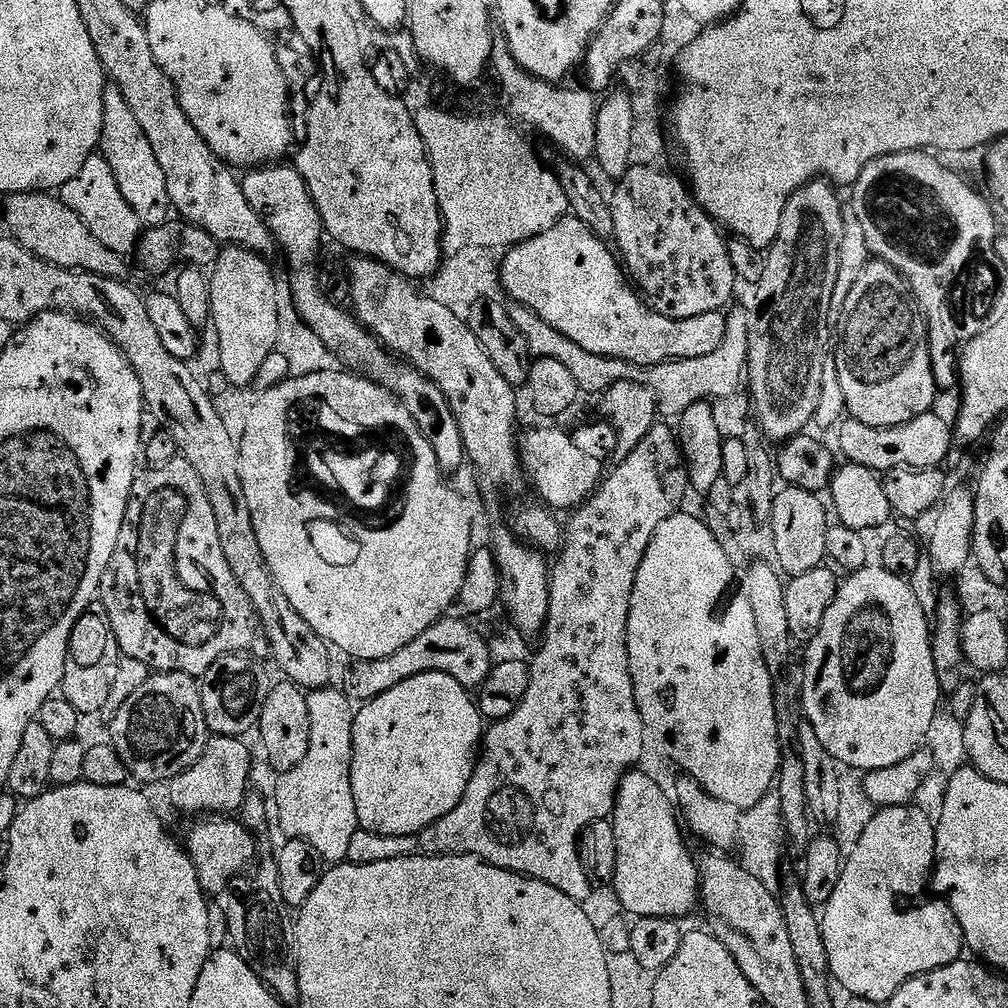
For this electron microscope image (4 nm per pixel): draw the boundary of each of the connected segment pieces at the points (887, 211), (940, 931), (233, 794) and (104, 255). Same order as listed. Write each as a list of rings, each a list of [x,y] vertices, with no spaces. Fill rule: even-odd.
[[[918,151],[899,152],[884,155],[867,164],[855,184],[853,184],[850,207],[858,216],[859,226],[866,240],[869,253],[875,258],[894,266],[901,276],[908,279],[908,285],[919,309],[928,321],[929,348],[931,350],[932,374],[939,389],[952,389],[958,382],[959,346],[973,340],[986,326],[985,321],[969,314],[963,314],[956,320],[952,310],[951,288],[964,269],[977,253],[978,241],[974,232],[991,228],[991,221],[980,212],[981,195],[975,191],[960,175],[946,168],[933,153]]]
[[[899,804],[893,808],[881,807],[868,820],[860,832],[852,853],[847,853],[840,869],[840,877],[830,900],[822,907],[820,929],[822,942],[826,942],[828,970],[833,981],[841,983],[858,1000],[869,1000],[878,1006],[887,1005],[905,980],[938,970],[961,959],[966,945],[962,926],[954,918],[954,910],[944,900],[932,898],[921,908],[900,908],[892,896],[912,896],[916,888],[931,877],[936,862],[936,825],[917,806]]]
[[[213,735],[204,747],[202,758],[170,782],[172,804],[180,812],[196,814],[236,814],[250,794],[248,779],[252,776],[252,756],[243,739]]]
[[[13,193],[7,200],[6,220],[12,230],[11,235],[24,249],[42,257],[60,268],[85,271],[104,278],[129,281],[132,270],[121,253],[110,250],[95,239],[87,221],[74,209],[56,199],[51,193]]]

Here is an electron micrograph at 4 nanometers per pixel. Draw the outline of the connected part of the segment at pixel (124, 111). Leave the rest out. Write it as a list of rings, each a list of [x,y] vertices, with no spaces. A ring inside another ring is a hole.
[[[109,83],[104,90],[104,125],[99,151],[106,162],[110,162],[116,175],[116,185],[122,190],[126,202],[130,202],[140,215],[141,221],[148,226],[165,223],[170,216],[166,174],[162,174],[162,166],[158,166],[158,158],[154,158],[150,138],[146,138],[138,118],[134,118],[130,111],[130,102],[126,102],[122,90],[114,83]]]

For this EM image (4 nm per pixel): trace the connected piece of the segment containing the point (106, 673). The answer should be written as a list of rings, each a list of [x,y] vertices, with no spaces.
[[[89,610],[82,613],[68,643],[68,657],[64,667],[64,683],[62,695],[65,700],[82,714],[88,712],[103,713],[106,698],[110,698],[110,690],[114,687],[114,678],[118,674],[118,666],[122,653],[114,638],[112,623],[102,610]]]

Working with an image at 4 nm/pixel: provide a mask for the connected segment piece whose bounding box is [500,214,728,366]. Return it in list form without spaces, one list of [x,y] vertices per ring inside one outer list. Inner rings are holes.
[[[565,214],[559,222],[550,226],[550,230],[507,249],[500,267],[500,283],[506,294],[508,291],[509,301],[538,314],[542,322],[554,326],[554,330],[570,338],[570,342],[582,346],[582,350],[599,356],[612,356],[616,360],[628,360],[631,364],[651,366],[712,356],[718,346],[723,344],[728,329],[723,311],[698,314],[698,318],[681,320],[671,320],[658,314],[626,283],[617,253],[573,214]]]

